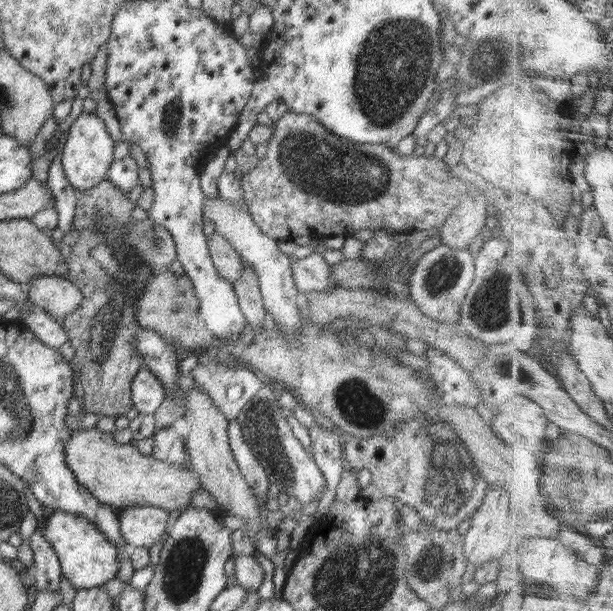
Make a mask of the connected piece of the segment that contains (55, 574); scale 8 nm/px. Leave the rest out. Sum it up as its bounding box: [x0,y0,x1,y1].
[28,524,62,591]

